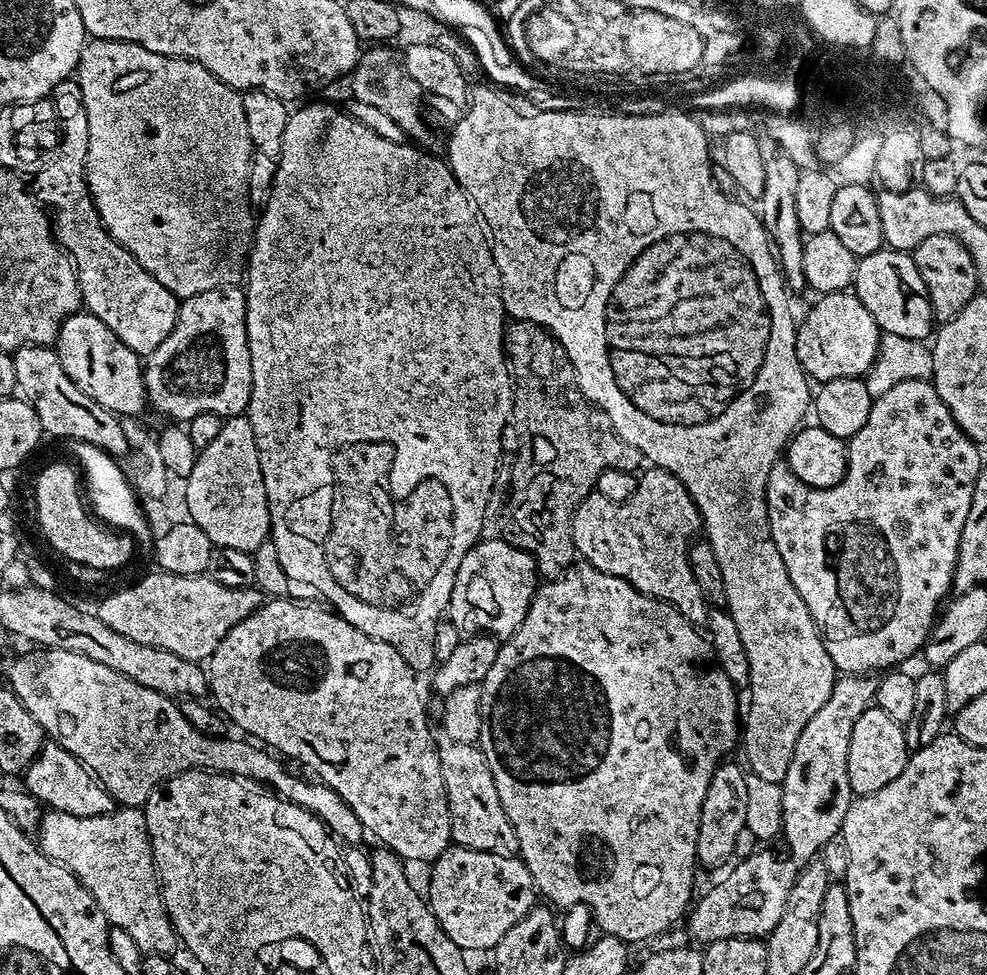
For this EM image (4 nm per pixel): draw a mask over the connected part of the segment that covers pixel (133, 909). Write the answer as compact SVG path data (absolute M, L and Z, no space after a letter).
M117 807L116 811L98 818L78 818L74 814L45 811L40 820L38 847L40 853L58 866L70 870L82 882L86 890L98 902L102 914L113 929L121 928L132 939L134 947L144 956L175 957L178 937L168 913L164 911L162 889L156 878L154 850L148 837L148 818L140 808Z

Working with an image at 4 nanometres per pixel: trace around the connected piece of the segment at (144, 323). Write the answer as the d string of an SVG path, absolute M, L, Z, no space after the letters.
M69 78L54 86L50 97L60 117L60 145L54 155L35 173L30 192L35 203L50 210L52 235L57 244L72 257L80 287L83 307L97 316L114 334L134 350L137 356L147 358L174 330L180 300L158 278L154 278L104 228L100 211L92 201L86 178L86 154L90 150L90 122L82 98L79 79Z

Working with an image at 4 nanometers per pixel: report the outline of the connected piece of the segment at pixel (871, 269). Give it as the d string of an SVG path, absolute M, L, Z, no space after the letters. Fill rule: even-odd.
M881 250L869 256L859 257L854 281L856 297L874 314L881 333L898 338L919 342L933 335L934 317L932 304L928 300L928 291L918 274L914 258L907 252Z

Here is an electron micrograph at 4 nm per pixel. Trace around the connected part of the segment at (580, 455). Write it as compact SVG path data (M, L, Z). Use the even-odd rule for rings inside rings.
M512 320L504 329L504 350L512 373L511 423L514 428L516 424L516 432L520 435L520 449L516 452L516 465L511 465L510 468L512 483L508 503L498 517L499 535L507 544L529 552L539 571L545 577L552 578L577 559L572 533L574 516L582 502L593 495L602 473L609 472L611 468L635 469L635 464L641 463L642 457L636 449L622 442L606 414L582 394L574 366L564 347L552 337L552 333L535 324Z

